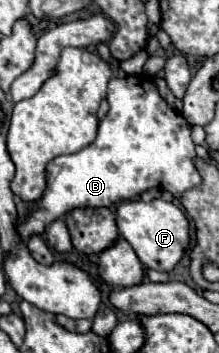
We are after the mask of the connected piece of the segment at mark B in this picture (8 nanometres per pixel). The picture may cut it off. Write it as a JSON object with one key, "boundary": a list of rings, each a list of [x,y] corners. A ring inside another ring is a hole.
{"boundary":[[[139,75],[135,77],[113,77],[109,81],[107,89],[107,101],[109,101],[109,111],[105,119],[99,123],[99,133],[91,145],[85,149],[71,153],[71,155],[59,155],[47,165],[47,187],[43,197],[39,199],[39,209],[27,213],[23,221],[17,223],[17,235],[21,239],[29,239],[31,235],[43,233],[45,227],[65,215],[71,209],[77,207],[113,207],[119,201],[127,201],[133,197],[139,197],[143,191],[161,187],[169,191],[173,197],[183,197],[185,191],[201,185],[201,175],[195,167],[195,143],[191,139],[191,125],[177,113],[175,109],[169,107],[169,103],[159,95],[155,83]]]}

